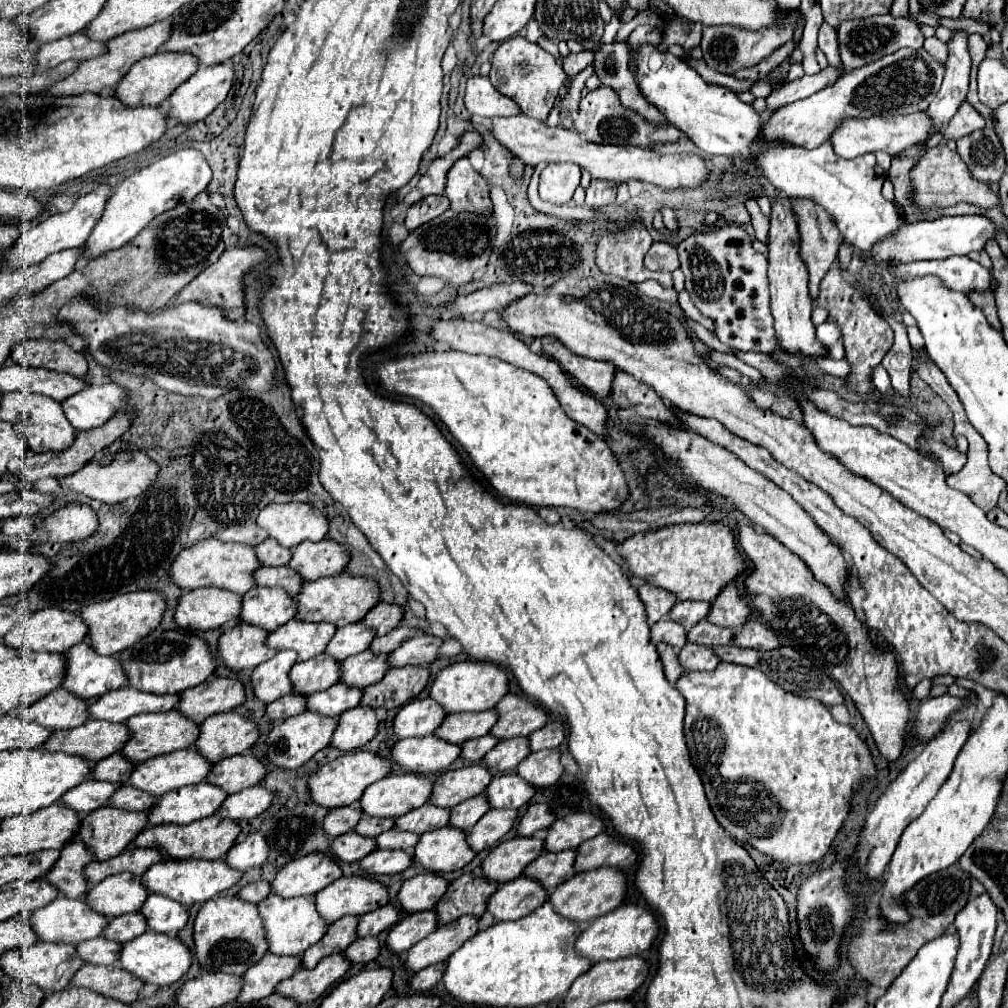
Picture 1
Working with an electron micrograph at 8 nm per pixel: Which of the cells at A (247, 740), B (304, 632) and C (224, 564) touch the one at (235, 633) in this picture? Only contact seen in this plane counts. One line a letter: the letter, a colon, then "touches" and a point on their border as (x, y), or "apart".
A: apart
B: touches (267, 646)
C: apart

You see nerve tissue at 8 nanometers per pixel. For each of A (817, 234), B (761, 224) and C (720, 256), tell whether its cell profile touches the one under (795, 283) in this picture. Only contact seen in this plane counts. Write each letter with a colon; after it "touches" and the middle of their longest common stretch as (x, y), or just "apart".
A: touches (801, 255)
B: touches (768, 231)
C: touches (769, 300)

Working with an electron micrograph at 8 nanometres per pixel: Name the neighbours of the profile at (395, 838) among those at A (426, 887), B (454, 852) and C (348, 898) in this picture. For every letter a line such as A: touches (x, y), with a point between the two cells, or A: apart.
A: apart
B: touches (415, 843)
C: apart

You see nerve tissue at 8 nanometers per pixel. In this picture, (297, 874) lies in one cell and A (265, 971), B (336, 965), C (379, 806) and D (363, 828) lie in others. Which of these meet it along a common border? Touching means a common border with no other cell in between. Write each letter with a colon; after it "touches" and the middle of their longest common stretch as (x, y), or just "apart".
A: apart
B: apart
C: apart
D: apart

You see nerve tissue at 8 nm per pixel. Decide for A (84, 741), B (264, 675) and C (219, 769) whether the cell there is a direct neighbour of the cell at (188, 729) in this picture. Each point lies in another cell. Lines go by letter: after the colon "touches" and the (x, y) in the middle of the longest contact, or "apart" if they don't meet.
A: touches (128, 737)
B: apart
C: apart

